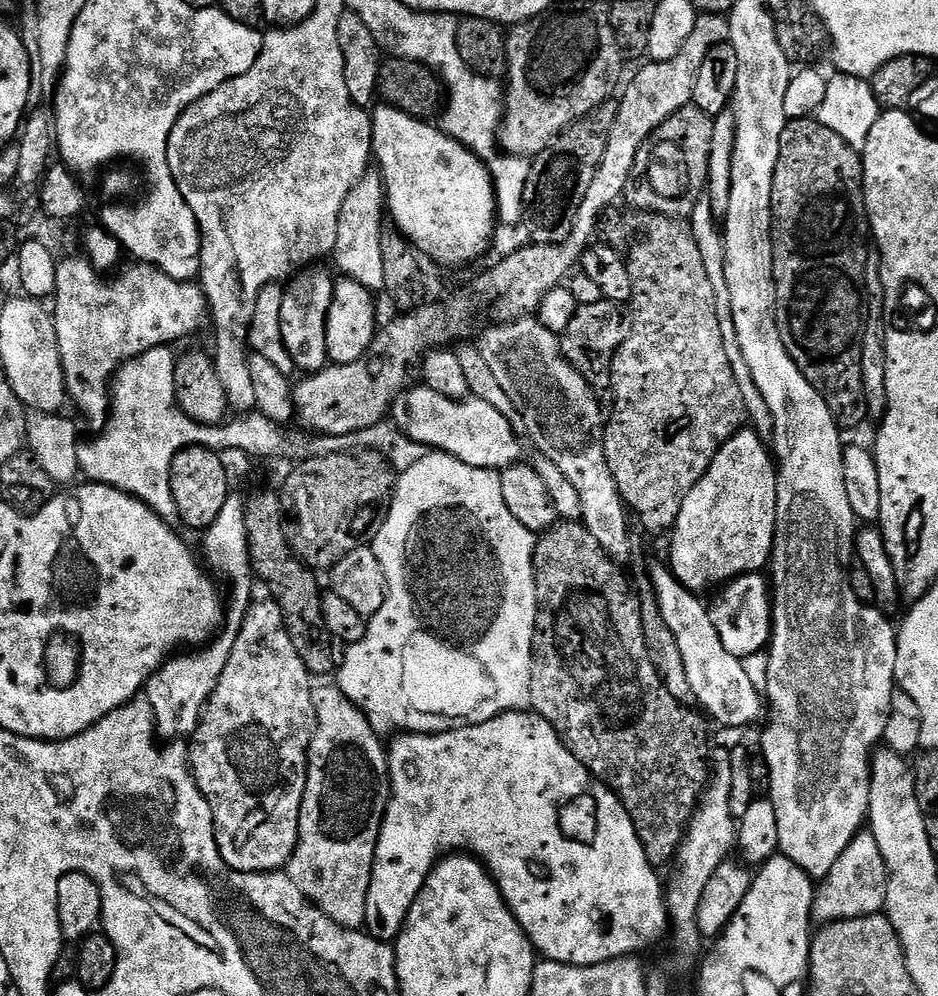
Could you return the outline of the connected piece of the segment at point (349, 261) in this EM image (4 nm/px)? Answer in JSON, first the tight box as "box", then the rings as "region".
{"box":[334,170,386,294],"region":[[[369,170],[364,177],[354,185],[346,194],[346,202],[342,202],[342,214],[338,214],[338,242],[334,253],[335,267],[341,268],[343,275],[349,280],[356,280],[373,294],[384,292],[384,279],[382,278],[382,240],[380,233],[386,227],[386,189],[384,178],[379,171]]]}

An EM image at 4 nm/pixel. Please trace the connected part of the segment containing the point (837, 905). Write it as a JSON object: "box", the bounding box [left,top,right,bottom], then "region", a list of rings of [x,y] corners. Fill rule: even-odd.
{"box":[812,830,888,926],"region":[[[861,830],[834,862],[830,874],[819,881],[812,898],[812,920],[823,926],[833,920],[849,920],[855,916],[874,916],[885,911],[888,871],[878,850],[878,842],[870,830]]]}

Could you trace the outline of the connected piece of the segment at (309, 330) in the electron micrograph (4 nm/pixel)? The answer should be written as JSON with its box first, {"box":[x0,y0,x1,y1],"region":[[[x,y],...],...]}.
{"box":[282,266,337,374],"region":[[[324,266],[300,269],[287,281],[282,298],[282,338],[286,342],[290,358],[295,362],[297,369],[304,374],[320,372],[329,363],[326,330],[337,277],[332,276],[331,267],[330,269],[320,267]]]}

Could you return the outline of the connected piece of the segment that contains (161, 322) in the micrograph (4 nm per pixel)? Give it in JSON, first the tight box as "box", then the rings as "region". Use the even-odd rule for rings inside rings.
{"box":[54,258,208,434],"region":[[[64,258],[56,265],[54,319],[59,329],[60,358],[64,367],[67,399],[72,404],[76,403],[77,410],[84,415],[85,422],[96,434],[103,432],[108,422],[110,389],[114,383],[113,377],[121,366],[138,358],[146,350],[175,345],[175,340],[198,331],[200,323],[203,320],[205,323],[208,312],[208,301],[204,299],[204,289],[199,283],[175,280],[148,264],[136,262],[131,266],[133,268],[126,269],[121,276],[105,278],[84,258]]]}

